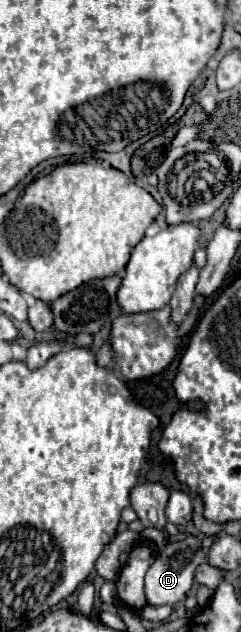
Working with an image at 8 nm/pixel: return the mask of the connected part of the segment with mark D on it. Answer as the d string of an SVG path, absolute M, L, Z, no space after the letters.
M187 536L179 542L169 542L167 546L159 548L157 558L153 562L153 566L147 570L145 576L145 594L151 606L161 606L161 604L177 604L181 600L185 600L187 592L193 586L193 576L195 570L207 562L207 548L203 548L203 536Z

